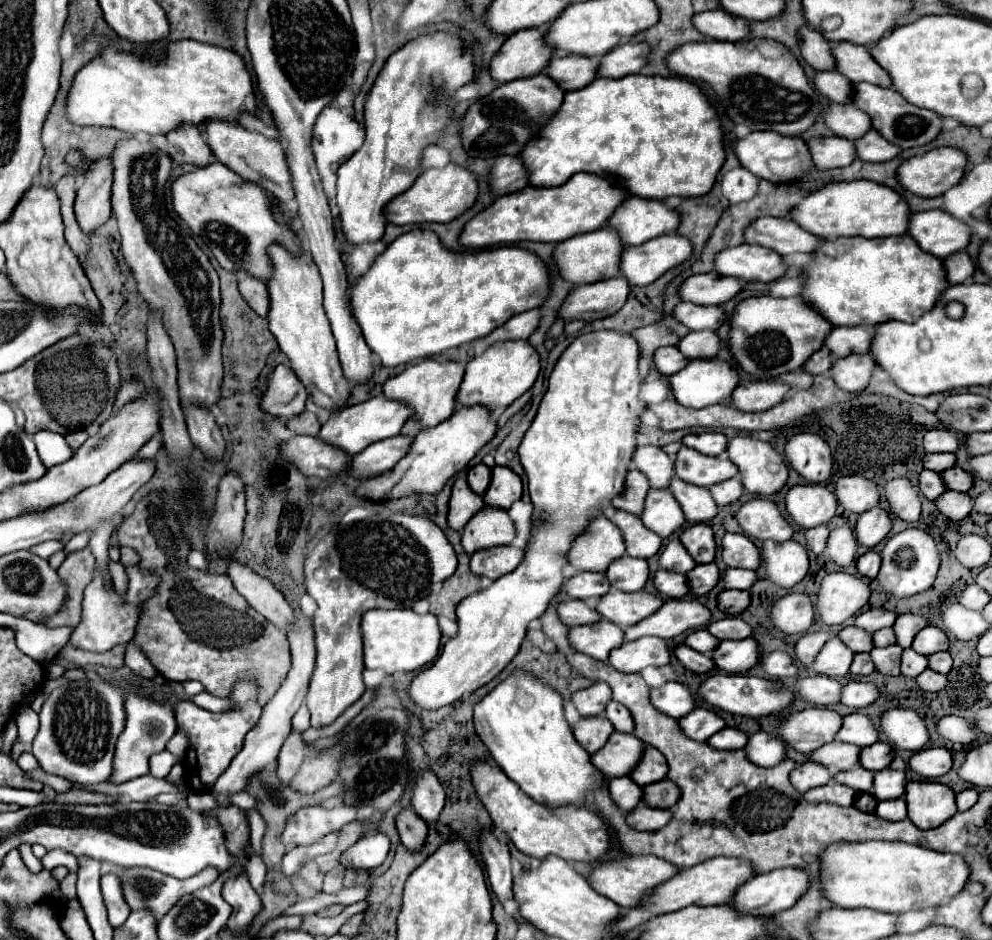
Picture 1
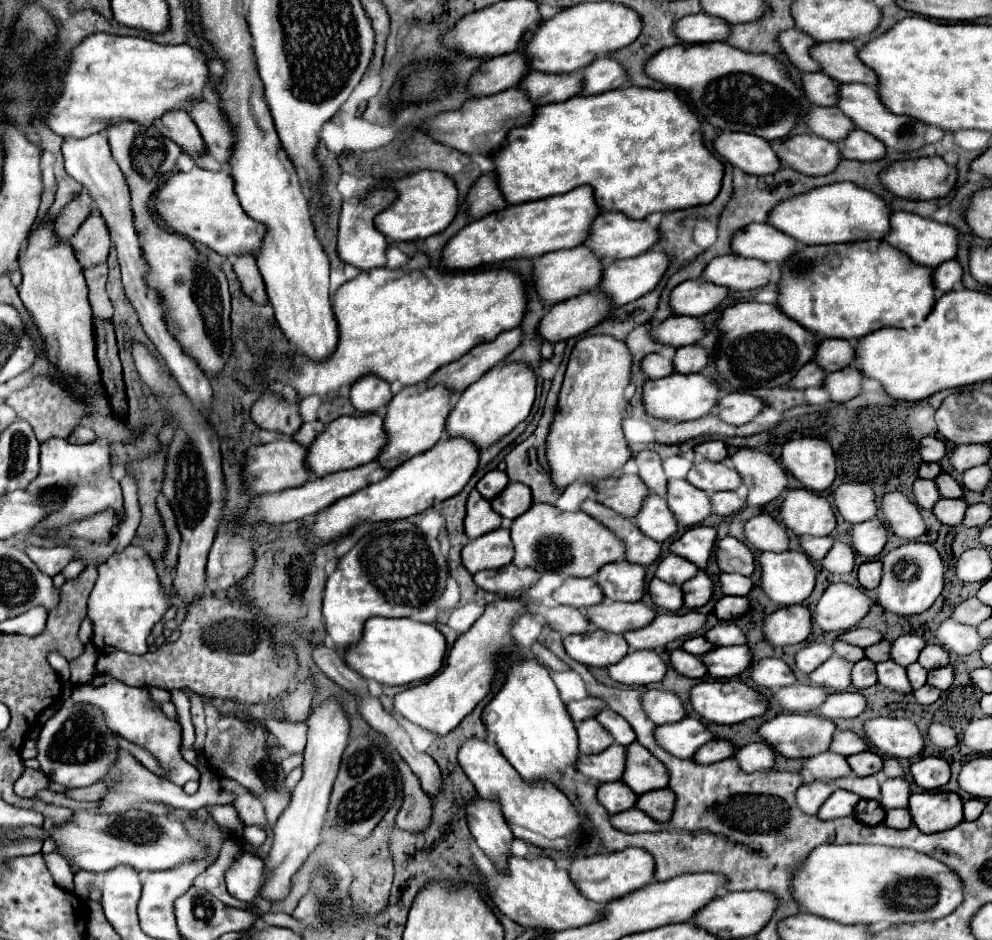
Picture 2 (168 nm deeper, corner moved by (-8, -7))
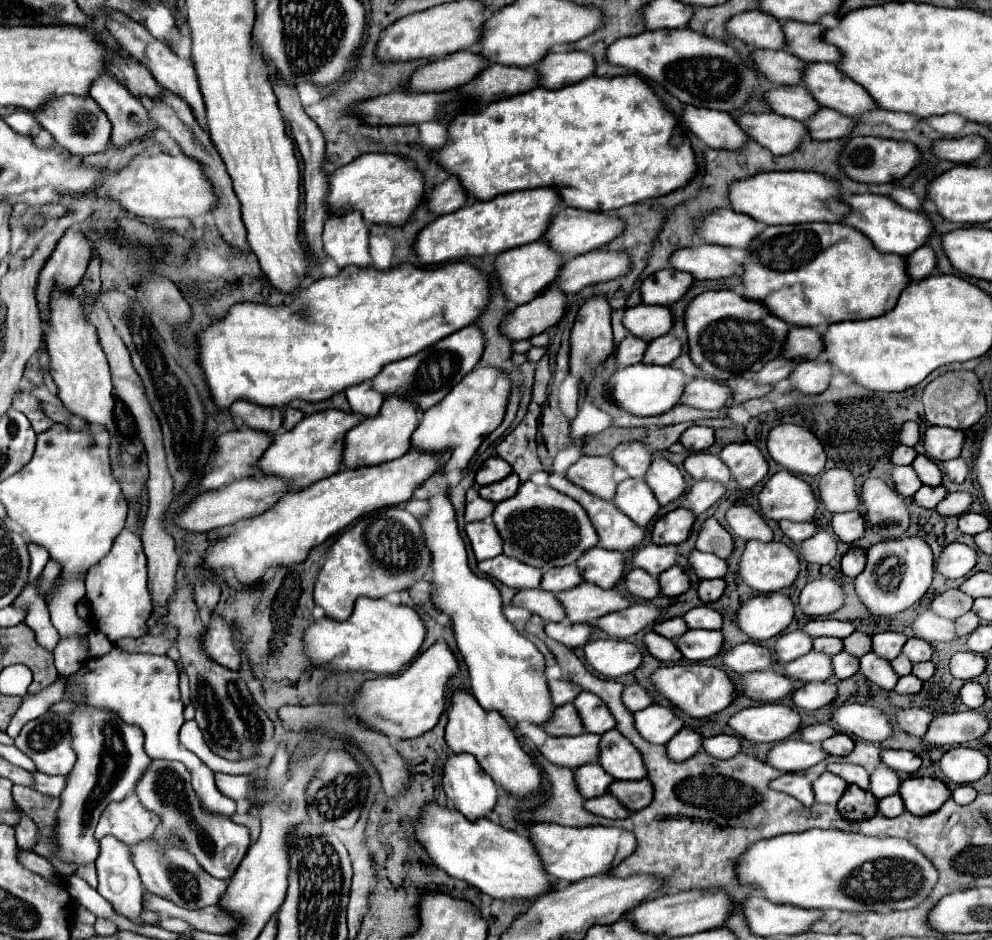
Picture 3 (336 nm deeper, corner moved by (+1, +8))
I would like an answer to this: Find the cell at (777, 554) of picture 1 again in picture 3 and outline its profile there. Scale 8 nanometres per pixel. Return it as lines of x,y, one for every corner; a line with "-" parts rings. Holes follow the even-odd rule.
747,541
739,563
741,579
759,593
781,591
799,575
797,553
779,541

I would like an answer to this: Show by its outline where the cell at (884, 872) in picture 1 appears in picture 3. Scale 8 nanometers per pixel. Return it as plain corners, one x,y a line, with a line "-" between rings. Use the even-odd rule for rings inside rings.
809,829
755,843
737,863
741,883
755,885
775,903
821,911
913,909
929,897
939,871
907,839
867,837
837,829

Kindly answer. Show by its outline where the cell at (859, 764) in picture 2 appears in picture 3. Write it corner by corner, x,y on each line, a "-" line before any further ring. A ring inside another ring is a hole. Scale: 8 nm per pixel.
837,733
835,737
829,737
823,741
823,749
829,755
847,755
853,751
853,747
855,747
855,741
845,733

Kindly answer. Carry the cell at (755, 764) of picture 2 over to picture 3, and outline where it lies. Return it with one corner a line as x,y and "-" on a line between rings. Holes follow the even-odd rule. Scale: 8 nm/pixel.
717,735
703,741
703,751
717,759
731,759
741,751
741,739
737,735

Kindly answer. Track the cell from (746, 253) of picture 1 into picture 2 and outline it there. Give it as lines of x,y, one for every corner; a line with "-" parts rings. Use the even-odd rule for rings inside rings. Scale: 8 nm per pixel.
726,254
726,256
718,256
708,264
708,270
702,272
702,280
712,282
716,286
724,286
728,290
754,290
760,286
766,286
768,282
779,279
772,270
771,262
760,262
754,258
742,258
736,254

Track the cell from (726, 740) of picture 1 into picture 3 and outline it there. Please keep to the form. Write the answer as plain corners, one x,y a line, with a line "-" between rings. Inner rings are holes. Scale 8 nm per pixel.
683,727
681,733
677,733
677,737
673,737
673,743
667,745
667,753
673,761
689,759
701,749
701,743
703,743
701,733
693,731
689,727

